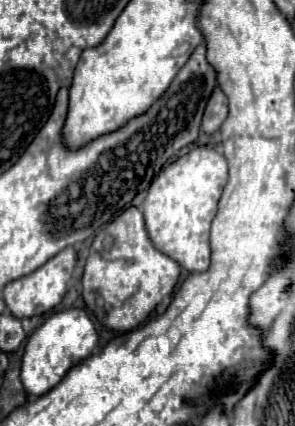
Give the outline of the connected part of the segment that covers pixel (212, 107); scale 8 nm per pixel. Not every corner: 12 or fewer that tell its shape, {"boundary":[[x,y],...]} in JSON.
{"boundary":[[216,86],[204,110],[202,130],[214,134],[228,114],[226,94]]}

